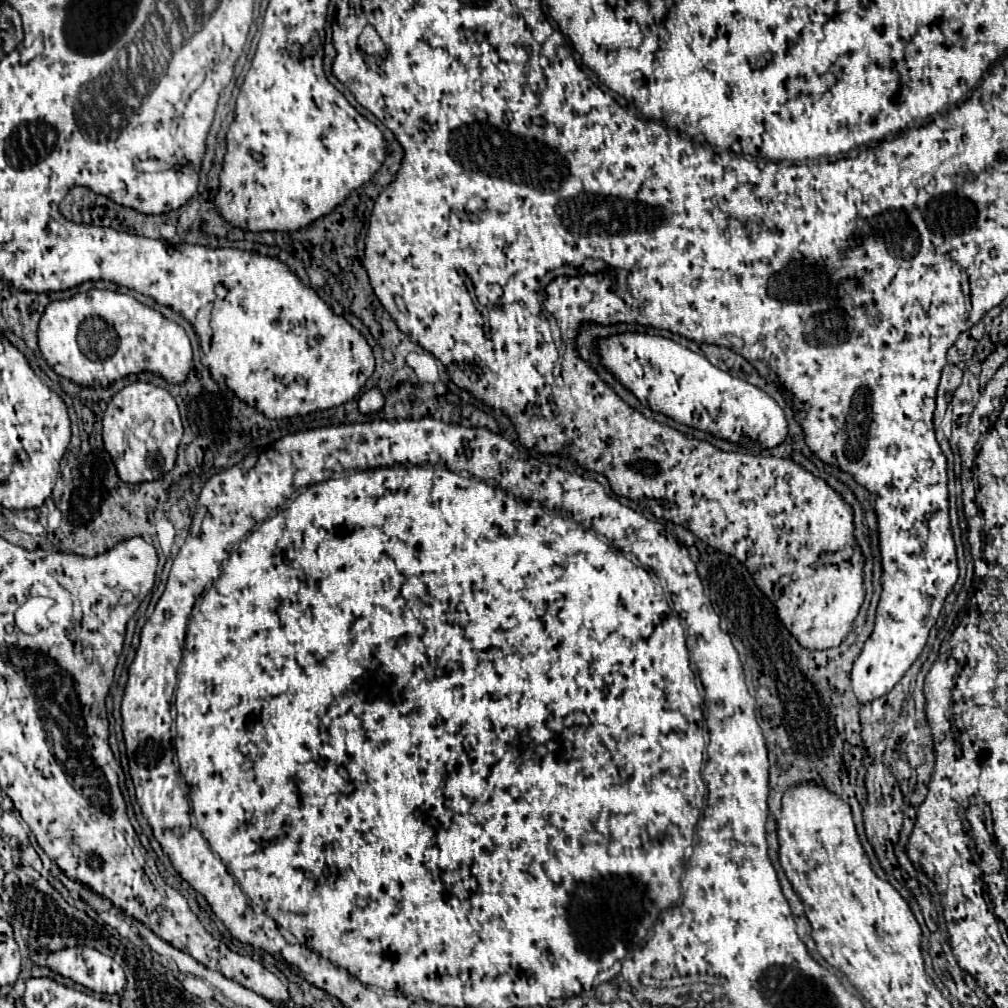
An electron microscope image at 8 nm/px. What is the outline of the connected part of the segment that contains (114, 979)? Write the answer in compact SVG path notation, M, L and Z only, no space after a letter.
M73 947L59 951L59 955L39 955L39 963L95 993L119 993L127 983L123 969L110 956L91 947Z

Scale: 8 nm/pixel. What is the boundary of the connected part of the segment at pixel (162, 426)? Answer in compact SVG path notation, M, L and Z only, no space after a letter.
M131 383L121 389L109 403L103 415L103 443L105 451L117 469L123 483L155 481L173 469L177 447L183 437L183 426L175 399L161 387L151 383Z

